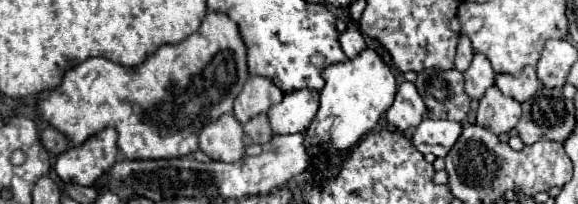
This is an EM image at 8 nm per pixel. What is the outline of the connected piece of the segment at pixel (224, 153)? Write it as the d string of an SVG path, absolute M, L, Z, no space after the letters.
M231 113L221 115L219 121L205 125L199 135L199 147L213 161L239 161L245 155L241 123Z

